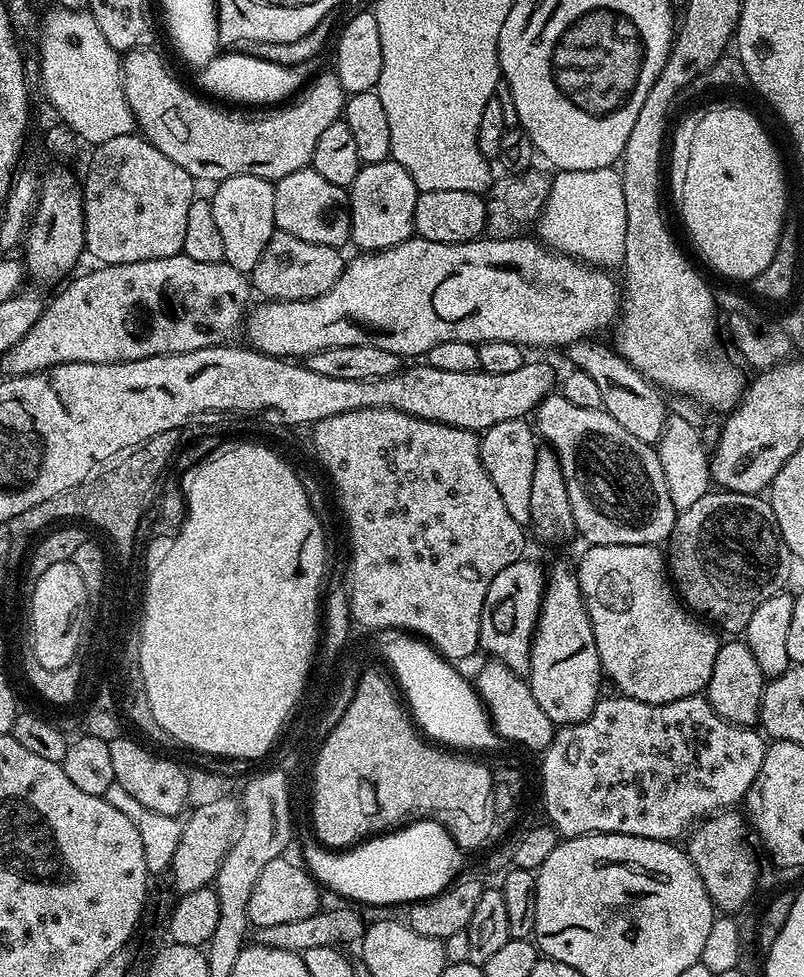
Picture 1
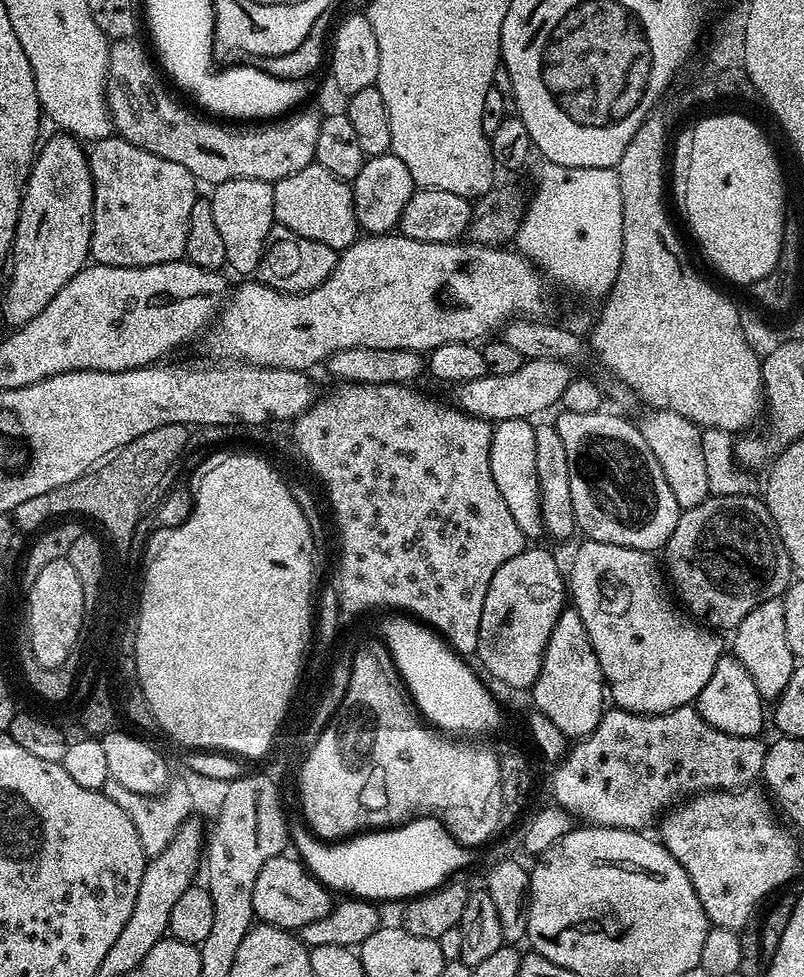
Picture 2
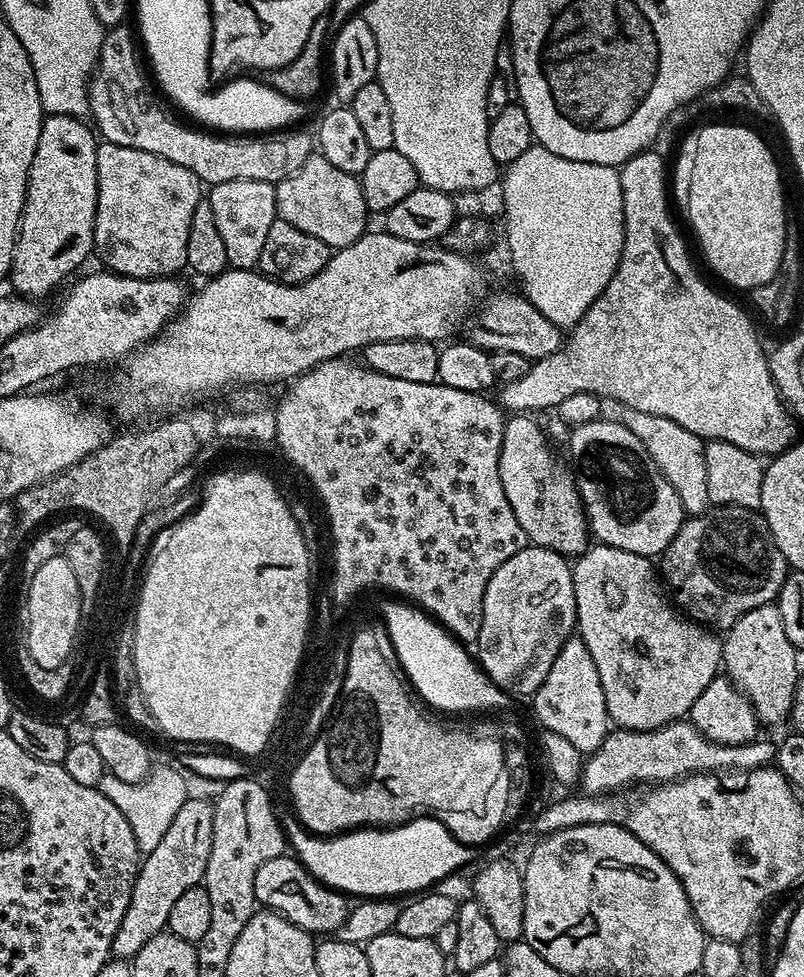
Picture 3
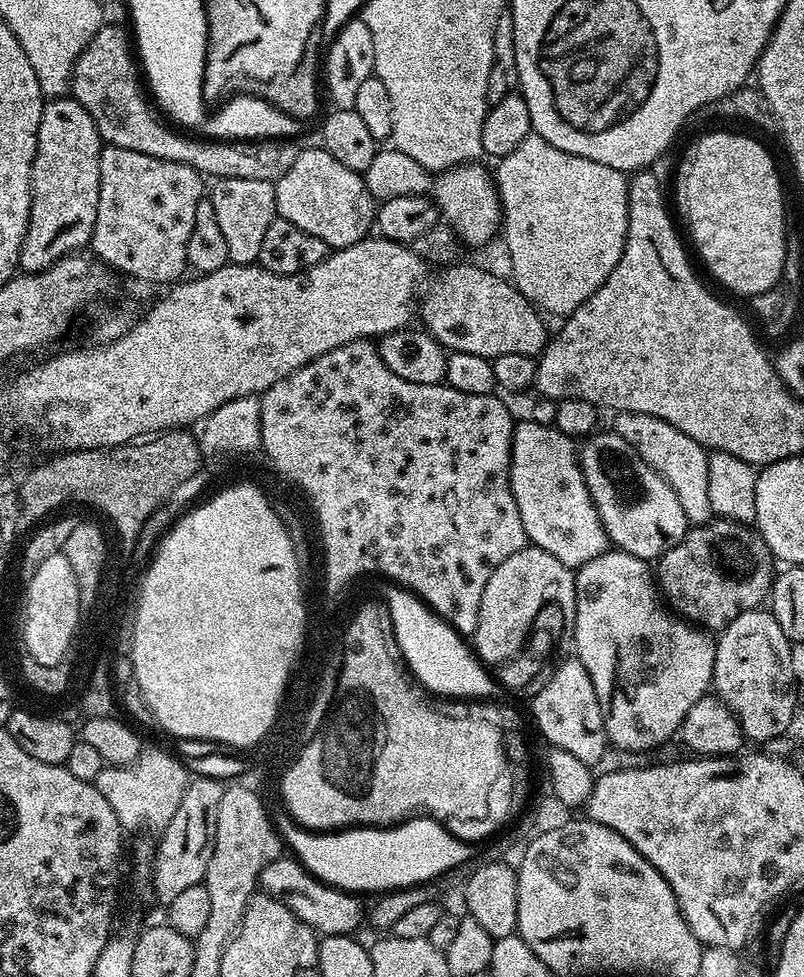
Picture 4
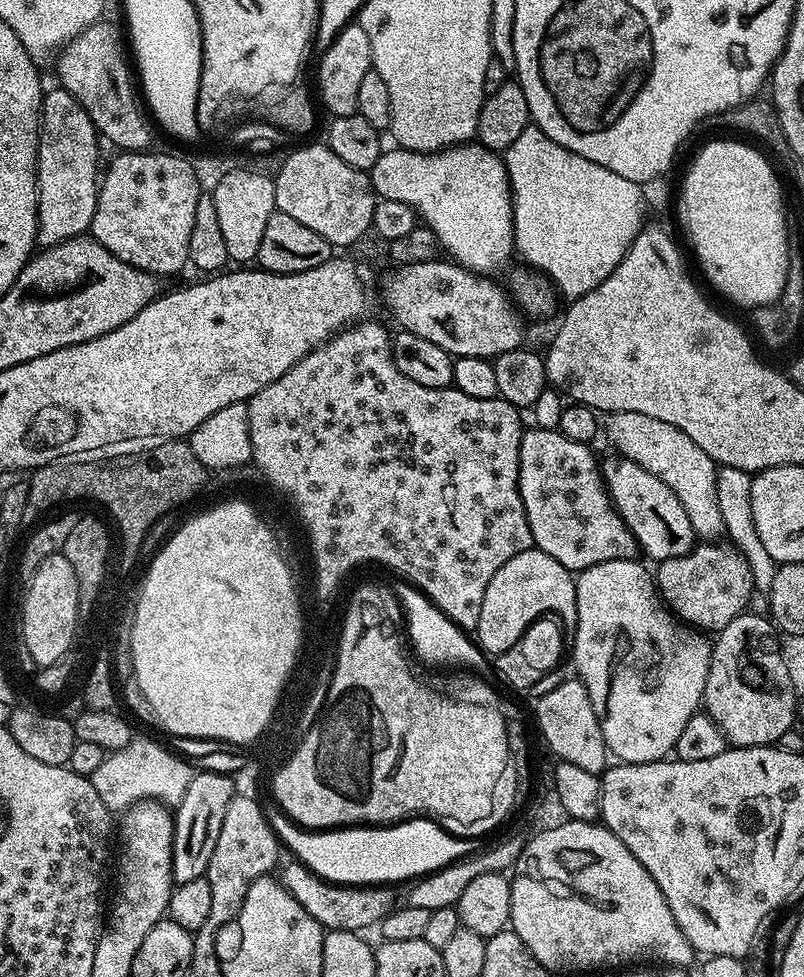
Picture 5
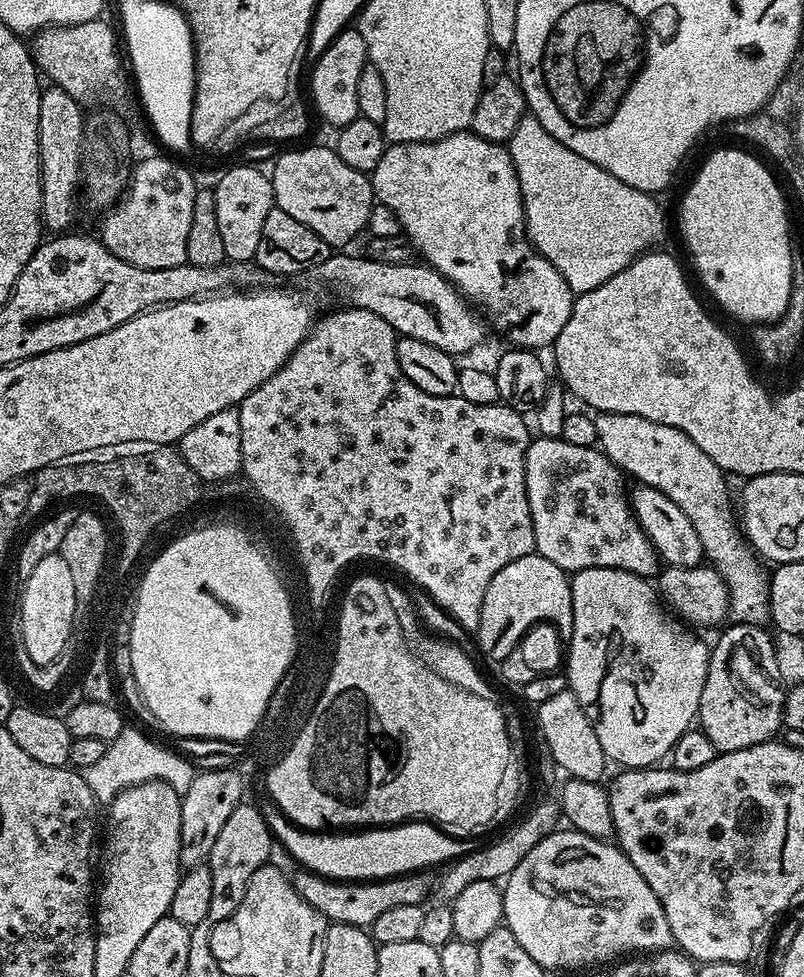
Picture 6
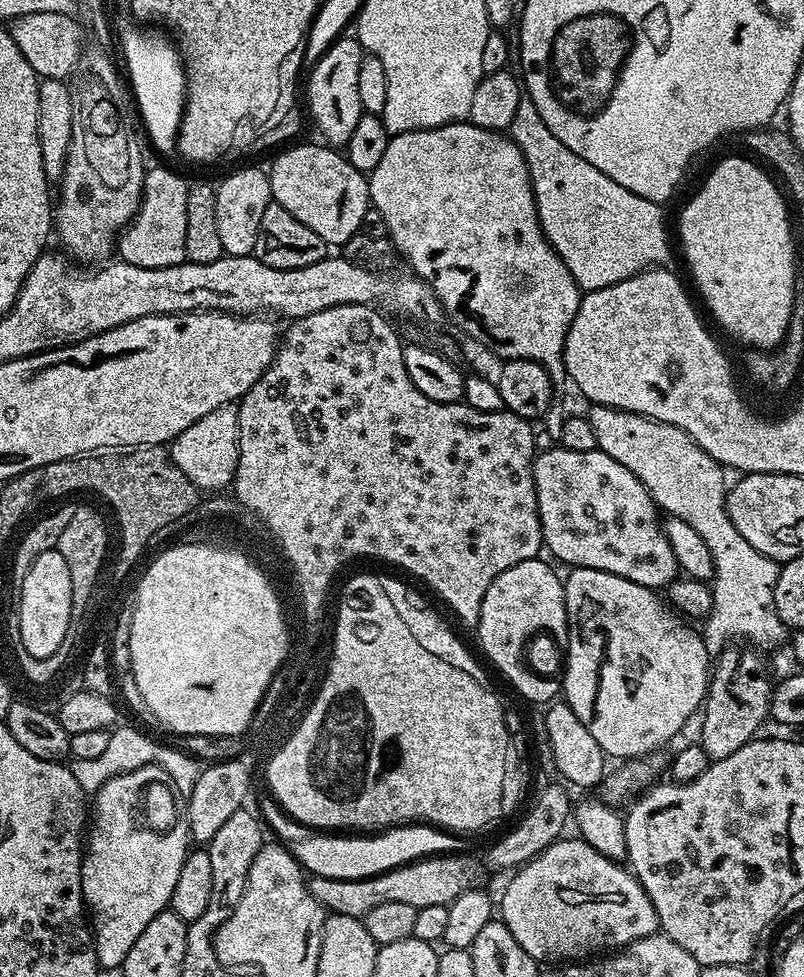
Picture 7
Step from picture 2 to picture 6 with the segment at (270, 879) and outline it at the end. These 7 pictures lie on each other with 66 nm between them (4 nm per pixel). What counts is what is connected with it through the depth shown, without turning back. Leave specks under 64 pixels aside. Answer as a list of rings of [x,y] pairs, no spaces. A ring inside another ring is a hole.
[[[300,870],[294,876],[297,894],[314,910],[318,910],[324,919],[333,924],[349,924],[359,928],[371,929],[374,918],[378,918],[386,910],[395,910],[397,906],[414,906],[424,904],[430,896],[430,880],[423,871],[406,872],[403,876],[385,876],[382,880],[361,880],[349,882],[334,880],[326,876],[319,876],[316,872]]]

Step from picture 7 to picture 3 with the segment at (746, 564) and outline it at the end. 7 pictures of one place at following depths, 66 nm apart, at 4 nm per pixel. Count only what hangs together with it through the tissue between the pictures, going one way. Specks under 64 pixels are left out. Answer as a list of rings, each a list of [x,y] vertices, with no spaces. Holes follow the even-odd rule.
[[[624,408],[621,413],[618,416],[620,423],[626,426],[626,430],[630,430],[630,434],[634,434],[634,438],[638,438],[638,442],[642,442],[642,446],[646,446],[646,454],[650,454],[654,466],[658,466],[666,482],[674,486],[685,513],[688,516],[697,516],[708,511],[710,503],[706,492],[705,441],[690,430],[686,430],[686,426],[678,426],[678,422],[670,418],[646,414],[633,408]]]

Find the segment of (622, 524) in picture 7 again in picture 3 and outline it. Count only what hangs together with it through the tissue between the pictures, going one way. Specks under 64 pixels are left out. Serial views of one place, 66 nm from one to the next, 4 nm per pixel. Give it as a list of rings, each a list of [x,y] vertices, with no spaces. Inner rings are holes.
[[[512,414],[504,421],[502,454],[498,458],[498,475],[502,478],[502,490],[506,494],[506,502],[510,502],[510,510],[514,510],[514,518],[518,518],[518,526],[522,526],[522,530],[535,547],[549,548],[565,558],[575,558],[590,547],[588,515],[584,513],[584,503],[580,501],[580,491],[576,488],[573,473],[556,461],[556,456],[548,445],[547,434],[540,429],[539,422],[531,420],[532,418],[528,414]]]

